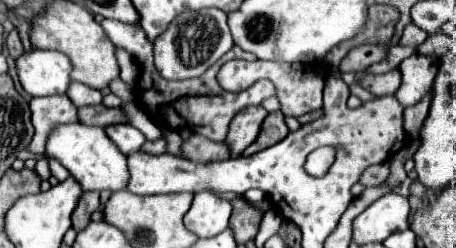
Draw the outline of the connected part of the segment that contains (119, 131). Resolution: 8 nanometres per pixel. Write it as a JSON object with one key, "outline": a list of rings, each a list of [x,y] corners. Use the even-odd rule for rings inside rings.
{"outline":[[[115,125],[115,127],[107,127],[105,133],[113,139],[113,143],[121,149],[123,155],[131,155],[135,151],[141,151],[143,143],[147,141],[145,135],[135,129],[133,125]]]}

